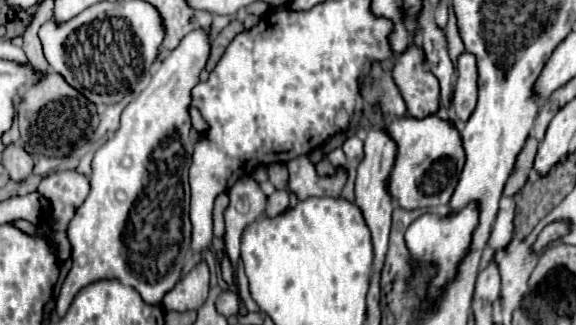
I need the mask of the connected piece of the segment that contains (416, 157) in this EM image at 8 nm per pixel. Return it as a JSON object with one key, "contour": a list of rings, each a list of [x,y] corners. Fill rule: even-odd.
{"contour":[[[436,114],[426,118],[404,116],[390,122],[390,132],[398,140],[398,164],[394,164],[394,176],[390,176],[390,194],[398,204],[406,210],[448,204],[464,166],[464,148],[456,124]]]}

